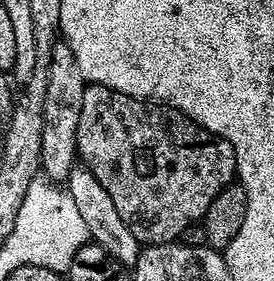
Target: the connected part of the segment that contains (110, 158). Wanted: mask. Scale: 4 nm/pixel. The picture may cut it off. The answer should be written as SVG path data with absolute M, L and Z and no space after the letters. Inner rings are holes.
M87 83L84 105L80 108L80 125L76 125L77 158L104 185L116 213L132 229L139 245L173 243L181 240L188 225L201 221L208 205L225 187L235 182L238 166L232 145L196 125L176 107L167 107L144 99L133 99L119 91L110 91L99 83Z

